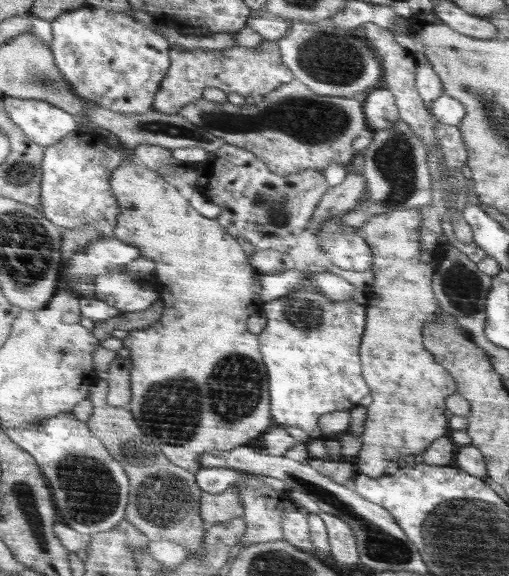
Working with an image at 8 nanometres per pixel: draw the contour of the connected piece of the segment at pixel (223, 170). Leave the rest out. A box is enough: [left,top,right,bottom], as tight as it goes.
[196,143,330,254]

